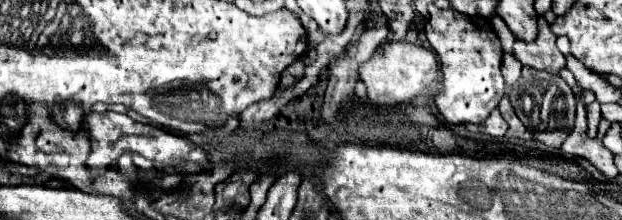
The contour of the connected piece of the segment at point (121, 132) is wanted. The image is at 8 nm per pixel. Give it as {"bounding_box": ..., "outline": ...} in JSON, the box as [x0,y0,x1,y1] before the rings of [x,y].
{"bounding_box":[86,112,211,172],"outline":[[[92,112],[90,116],[86,116],[86,130],[90,132],[90,142],[92,142],[90,160],[86,160],[86,164],[90,164],[90,168],[94,168],[96,172],[102,172],[102,168],[106,168],[106,164],[116,164],[120,154],[124,154],[124,152],[138,152],[138,154],[150,158],[157,170],[163,169],[163,165],[174,164],[174,158],[176,158],[176,162],[179,162],[179,157],[202,162],[201,170],[203,172],[211,168],[207,159],[207,151],[203,147],[194,144],[184,136],[176,136],[162,128],[134,122],[126,114]]]}

